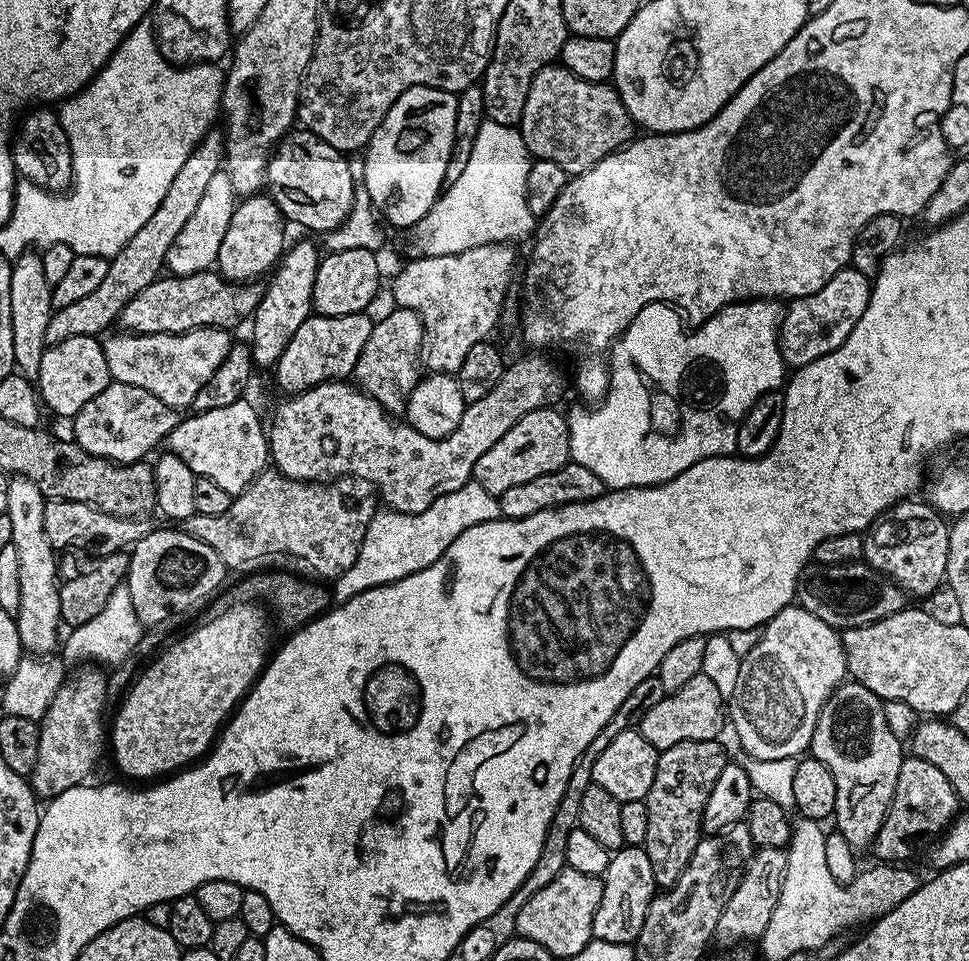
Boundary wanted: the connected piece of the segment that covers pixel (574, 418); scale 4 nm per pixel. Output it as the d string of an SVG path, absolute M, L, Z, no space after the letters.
M765 298L763 300L742 300L738 304L726 306L718 314L710 317L706 323L699 325L696 332L684 332L685 321L681 313L670 304L647 304L638 310L634 322L620 335L610 349L610 371L608 373L608 392L604 399L599 401L597 412L591 412L591 407L580 406L571 413L567 413L568 437L570 438L570 460L571 463L586 466L593 474L598 474L602 482L609 489L617 488L648 488L652 484L661 484L694 466L694 462L702 462L711 456L730 456L736 452L736 435L740 419L754 406L762 394L783 389L786 384L786 365L780 353L780 318L782 308L775 299Z

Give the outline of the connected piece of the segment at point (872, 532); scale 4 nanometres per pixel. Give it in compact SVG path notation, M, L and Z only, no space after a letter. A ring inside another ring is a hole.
M905 498L892 508L887 508L876 518L864 536L864 560L874 571L887 576L891 583L901 588L909 597L930 595L939 584L945 583L948 574L946 562L948 561L949 521L931 504L923 499L920 499L921 501L916 499Z

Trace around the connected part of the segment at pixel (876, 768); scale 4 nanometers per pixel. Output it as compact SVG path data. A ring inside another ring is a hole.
M848 678L844 683L828 695L827 702L822 706L818 714L818 722L814 726L811 759L822 762L830 774L834 774L834 821L835 827L850 842L854 850L871 849L872 840L878 834L886 814L890 810L890 802L894 798L894 786L898 786L898 770L905 760L905 753L900 753L902 740L895 736L887 724L886 714L883 713L885 701L874 694L874 690L866 690L856 680Z

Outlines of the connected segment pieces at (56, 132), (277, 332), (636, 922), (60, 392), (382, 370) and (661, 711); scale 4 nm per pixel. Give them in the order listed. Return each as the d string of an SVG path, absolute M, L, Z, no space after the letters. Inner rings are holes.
M36 106L23 113L18 131L13 135L10 145L12 161L17 173L27 183L36 184L49 191L65 191L72 183L70 142L66 138L66 130L59 115L48 108L51 107Z
M300 240L280 257L278 271L275 273L276 281L269 288L263 289L260 304L250 320L252 362L257 369L271 369L275 366L278 358L282 358L282 350L290 346L290 338L294 338L298 326L302 326L302 322L306 322L306 318L313 315L314 274L320 265L321 255L321 249L316 249L310 241Z
M625 846L613 851L602 879L604 882L602 886L602 902L598 902L598 910L594 914L593 937L602 942L635 945L638 934L642 930L642 922L646 922L646 910L650 910L650 902L658 891L654 870L650 866L650 858L644 853L643 847L640 846Z
M83 336L82 338L66 338L66 342L45 347L38 374L34 377L38 385L43 407L48 408L56 416L71 418L94 398L94 394L102 394L102 390L110 377L106 366L104 345L97 337Z
M399 306L393 309L373 323L370 338L366 338L366 346L356 363L354 380L388 413L400 414L407 409L410 394L418 383L416 363L422 360L422 325L420 315L414 310Z
M704 672L694 674L694 678L690 678L690 682L682 686L682 690L674 690L665 694L662 702L658 702L658 706L650 706L650 710L646 710L646 714L640 719L638 725L642 738L646 738L646 742L650 742L650 746L654 746L657 753L666 751L670 746L678 746L678 742L702 742L717 739L723 728L726 728L726 698L718 694L714 682L710 682L710 678L706 678Z

